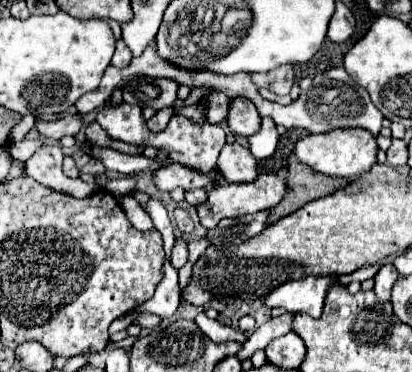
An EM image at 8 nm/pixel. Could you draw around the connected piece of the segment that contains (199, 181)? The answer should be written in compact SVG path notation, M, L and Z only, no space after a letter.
M171 165L165 169L157 169L155 173L155 183L161 191L173 191L175 187L183 187L185 191L201 187L201 189L211 189L213 181L215 181L215 171L209 173L199 173L193 167L187 165Z

